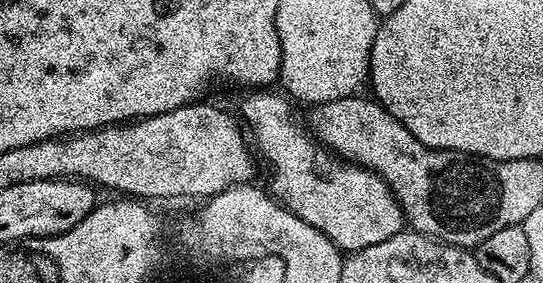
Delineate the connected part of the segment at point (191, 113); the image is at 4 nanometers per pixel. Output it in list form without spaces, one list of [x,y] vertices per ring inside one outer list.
[[[203,102],[186,103],[169,113],[150,115],[148,119],[70,137],[43,139],[37,143],[37,179],[74,177],[95,185],[104,183],[115,193],[144,201],[183,199],[186,195],[202,200],[230,187],[250,184],[254,180],[251,178],[255,175],[256,160],[249,150],[244,128],[232,112],[231,116]]]

